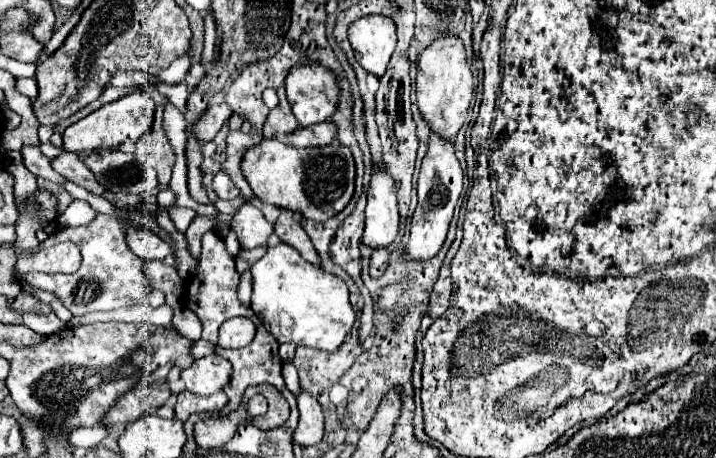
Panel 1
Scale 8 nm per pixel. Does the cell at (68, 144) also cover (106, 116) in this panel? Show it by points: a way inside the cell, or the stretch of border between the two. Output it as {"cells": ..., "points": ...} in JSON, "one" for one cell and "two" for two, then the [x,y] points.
{"cells":"one","points":[[90,132]]}

